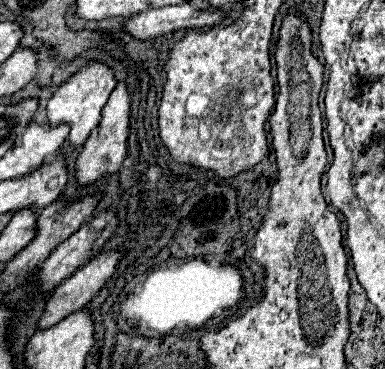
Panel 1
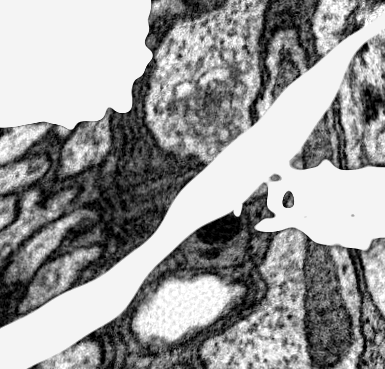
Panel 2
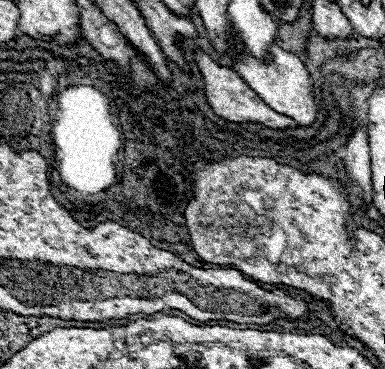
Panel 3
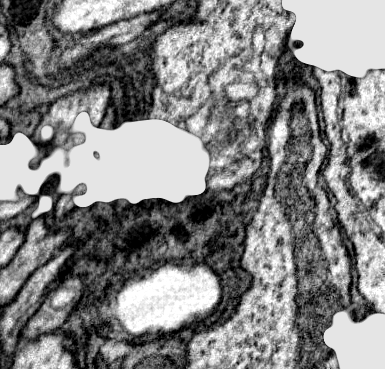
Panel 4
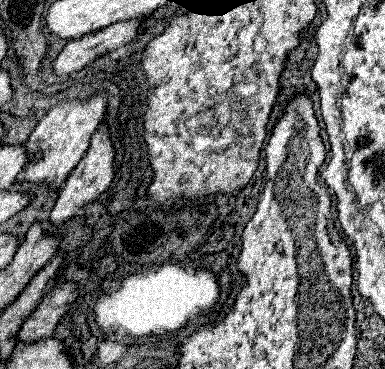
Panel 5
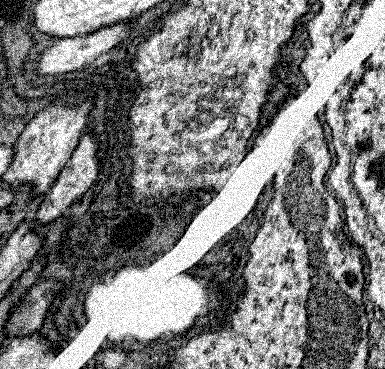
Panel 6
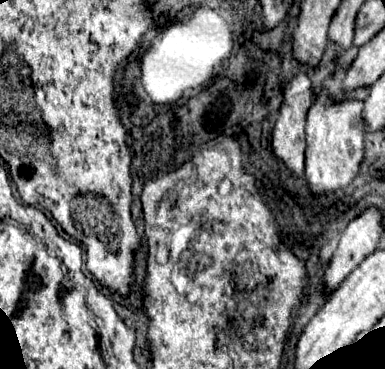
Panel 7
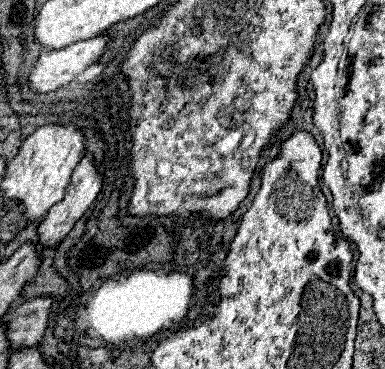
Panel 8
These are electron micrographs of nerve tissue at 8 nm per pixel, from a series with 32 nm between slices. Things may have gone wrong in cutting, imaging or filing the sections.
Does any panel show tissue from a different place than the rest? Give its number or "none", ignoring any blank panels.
none

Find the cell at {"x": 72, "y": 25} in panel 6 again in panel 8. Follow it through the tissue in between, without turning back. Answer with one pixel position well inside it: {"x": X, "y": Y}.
{"x": 87, "y": 11}

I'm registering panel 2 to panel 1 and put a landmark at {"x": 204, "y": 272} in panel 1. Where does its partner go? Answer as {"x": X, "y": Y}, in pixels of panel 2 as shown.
{"x": 212, "y": 282}

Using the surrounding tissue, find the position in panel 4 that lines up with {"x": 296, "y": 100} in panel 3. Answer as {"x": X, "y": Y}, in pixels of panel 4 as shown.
{"x": 89, "y": 100}

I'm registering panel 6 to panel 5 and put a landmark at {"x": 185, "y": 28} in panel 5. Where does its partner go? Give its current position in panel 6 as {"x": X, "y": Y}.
{"x": 183, "y": 27}

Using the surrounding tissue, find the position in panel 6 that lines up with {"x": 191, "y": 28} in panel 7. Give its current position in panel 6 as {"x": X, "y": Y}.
{"x": 132, "y": 331}

